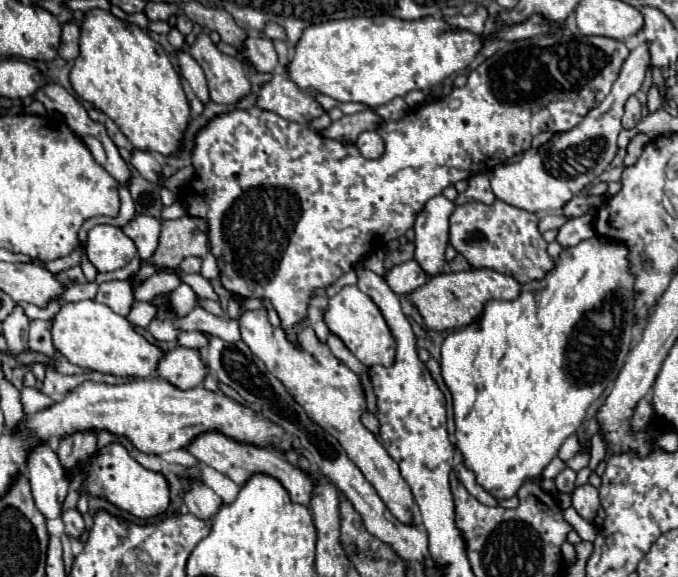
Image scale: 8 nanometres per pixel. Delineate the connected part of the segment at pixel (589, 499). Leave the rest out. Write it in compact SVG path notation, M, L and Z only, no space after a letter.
M590 483L578 487L572 495L572 507L578 511L580 517L592 521L598 507L600 507L600 497L598 497L598 489L592 487Z

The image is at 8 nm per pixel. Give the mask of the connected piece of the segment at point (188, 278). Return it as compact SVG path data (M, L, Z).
M194 273L194 275L182 275L182 281L188 283L188 285L198 293L200 299L218 301L218 295L216 295L216 291L212 289L210 281L206 281L202 275L198 275L198 273Z

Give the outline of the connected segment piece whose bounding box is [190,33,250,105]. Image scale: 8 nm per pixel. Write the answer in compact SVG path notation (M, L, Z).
M200 33L196 43L190 45L190 55L204 71L210 99L214 103L228 105L248 95L250 81L244 75L242 63L234 57L220 53L206 33Z

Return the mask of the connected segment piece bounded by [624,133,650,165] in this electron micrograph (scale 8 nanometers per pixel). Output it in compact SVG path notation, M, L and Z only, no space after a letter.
M636 133L636 135L630 139L630 143L628 143L628 155L626 155L624 163L626 163L626 165L632 165L632 163L638 159L638 155L644 151L644 145L646 145L648 141L650 141L648 135Z

